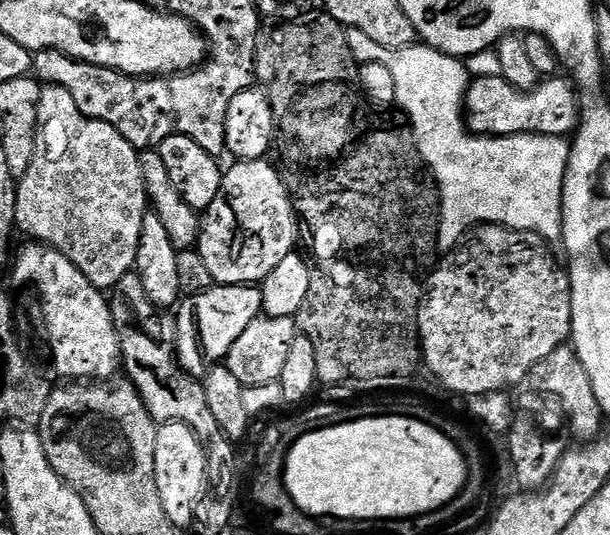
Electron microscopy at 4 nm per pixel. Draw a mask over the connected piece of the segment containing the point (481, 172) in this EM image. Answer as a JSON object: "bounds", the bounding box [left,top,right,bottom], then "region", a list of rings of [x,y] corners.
{"bounds":[346,28,571,258],"region":[[[346,28],[347,46],[351,46],[351,54],[356,58],[358,65],[379,62],[391,70],[391,75],[395,77],[395,94],[397,95],[396,107],[404,112],[409,118],[409,124],[413,127],[413,133],[417,139],[417,149],[425,160],[425,166],[429,169],[432,177],[437,182],[437,187],[441,189],[441,225],[437,231],[437,247],[441,250],[453,250],[462,243],[465,231],[476,229],[482,224],[502,224],[504,228],[514,228],[517,232],[534,232],[545,239],[546,244],[553,250],[554,256],[561,258],[565,256],[565,239],[563,238],[563,178],[567,174],[569,165],[569,149],[571,147],[568,139],[559,136],[538,136],[536,134],[526,134],[523,136],[478,136],[469,131],[468,124],[465,123],[463,109],[465,107],[466,85],[456,84],[453,81],[453,72],[459,74],[465,72],[465,60],[456,56],[448,56],[446,52],[441,52],[438,48],[430,48],[424,42],[414,42],[407,48],[388,48],[379,46],[363,34],[363,30]]]}

